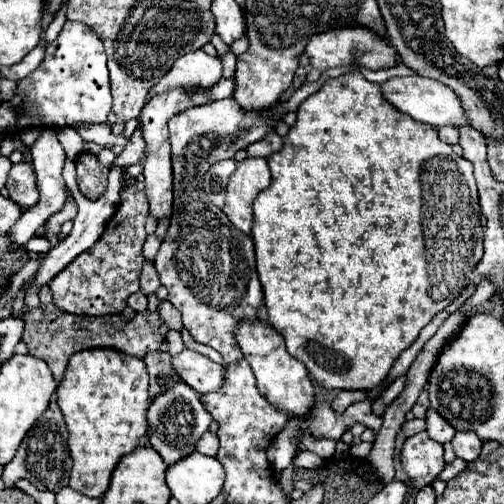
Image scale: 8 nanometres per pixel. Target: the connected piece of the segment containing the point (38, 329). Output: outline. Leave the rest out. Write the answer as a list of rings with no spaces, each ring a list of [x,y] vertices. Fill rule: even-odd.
[[[29,278],[19,288],[19,292],[15,294],[11,316],[19,316],[19,318],[25,320],[21,340],[27,344],[27,354],[45,360],[57,382],[61,382],[61,378],[65,374],[67,358],[75,352],[91,350],[91,348],[111,348],[111,350],[117,350],[117,352],[127,354],[127,356],[145,358],[145,354],[159,350],[161,344],[165,342],[169,326],[161,320],[157,310],[137,312],[133,316],[133,320],[125,320],[123,314],[113,314],[113,316],[105,316],[105,318],[77,318],[75,314],[65,314],[63,310],[59,310],[53,304],[52,293],[48,284],[39,288],[41,306],[39,308],[27,308],[25,306],[25,292],[29,290],[31,282],[33,282],[33,278]]]

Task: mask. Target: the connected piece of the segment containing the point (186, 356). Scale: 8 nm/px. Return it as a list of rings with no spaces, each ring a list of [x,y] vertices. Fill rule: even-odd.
[[[183,350],[171,358],[173,368],[181,382],[191,386],[195,392],[205,394],[221,388],[223,382],[223,366],[215,364],[207,356],[195,350]]]

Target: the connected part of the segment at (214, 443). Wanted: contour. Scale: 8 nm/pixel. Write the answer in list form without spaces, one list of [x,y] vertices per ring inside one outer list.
[[[205,432],[205,436],[201,436],[199,444],[195,446],[195,450],[201,452],[201,454],[207,454],[207,456],[217,456],[219,438],[213,432]]]

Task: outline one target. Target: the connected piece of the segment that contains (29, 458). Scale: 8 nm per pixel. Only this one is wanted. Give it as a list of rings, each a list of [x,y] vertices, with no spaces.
[[[53,398],[49,408],[41,414],[41,418],[33,424],[33,428],[21,440],[21,444],[17,448],[17,454],[5,466],[5,472],[3,472],[1,480],[11,488],[17,480],[25,478],[37,490],[59,492],[63,486],[67,486],[69,470],[71,470],[71,456],[69,456],[69,448],[67,448],[67,428],[65,428],[63,414],[57,406],[57,400]]]

